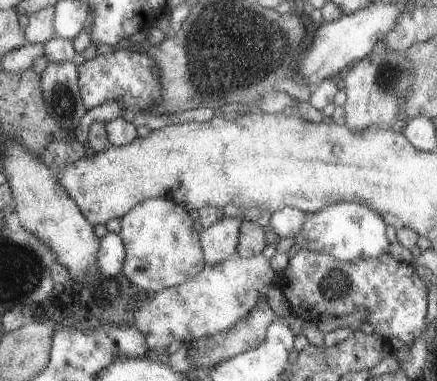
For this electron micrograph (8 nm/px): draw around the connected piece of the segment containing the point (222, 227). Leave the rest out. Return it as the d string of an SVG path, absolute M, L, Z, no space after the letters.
M221 216L219 221L209 227L203 228L198 234L203 263L215 265L229 257L236 248L241 217Z

